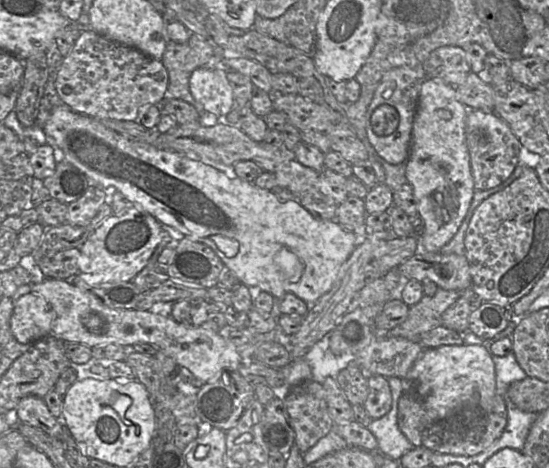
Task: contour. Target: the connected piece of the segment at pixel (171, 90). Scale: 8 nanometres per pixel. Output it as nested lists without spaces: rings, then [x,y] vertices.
[[[194,33],[183,44],[168,40],[162,62],[168,72],[166,100],[180,99],[193,104],[199,111],[201,125],[210,127],[217,124],[218,118],[202,109],[189,87],[191,74],[197,68],[221,66],[215,61],[213,44]]]

